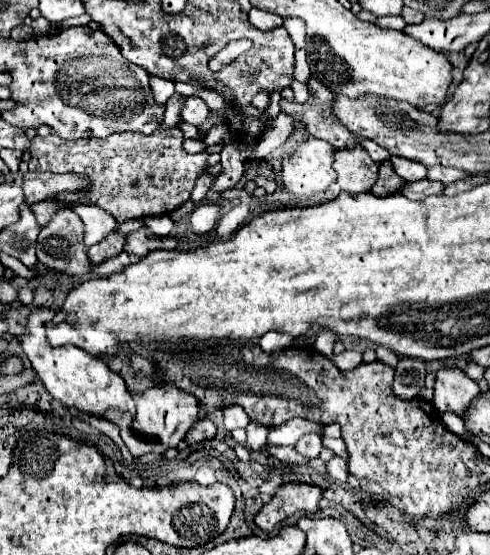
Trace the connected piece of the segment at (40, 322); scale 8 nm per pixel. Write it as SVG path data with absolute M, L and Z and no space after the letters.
M33 307L29 313L29 331L25 335L19 335L17 341L21 343L25 355L29 357L37 377L43 381L47 391L61 401L67 409L77 409L81 413L91 413L103 417L103 413L113 407L119 411L129 411L135 413L135 405L131 399L131 393L125 387L125 381L113 373L105 361L99 357L89 355L87 351L81 351L79 347L73 345L61 345L61 347L51 347L45 329L47 323L53 319L55 311L47 307Z

